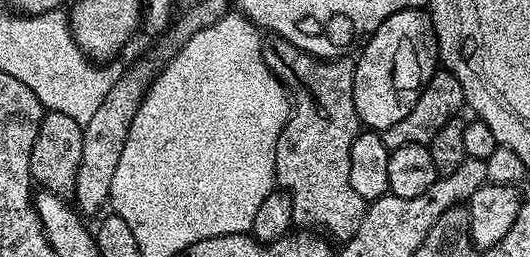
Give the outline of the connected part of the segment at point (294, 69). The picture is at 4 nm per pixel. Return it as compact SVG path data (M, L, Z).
M271 32L265 33L260 39L260 47L262 48L262 60L266 60L266 68L270 68L270 72L274 72L274 76L279 78L290 95L292 104L292 113L284 131L278 136L278 144L276 145L276 186L287 194L292 202L292 221L297 227L310 230L313 232L323 232L329 239L347 240L354 236L354 232L358 232L358 224L362 220L366 209L366 203L362 196L358 196L358 192L354 192L353 186L350 184L350 148L354 144L357 134L361 133L362 123L358 112L354 108L354 72L356 71L355 61L351 57L341 56L334 59L315 58L313 54L308 54L302 48L298 48L294 44L290 44L290 40L286 40L282 36Z

